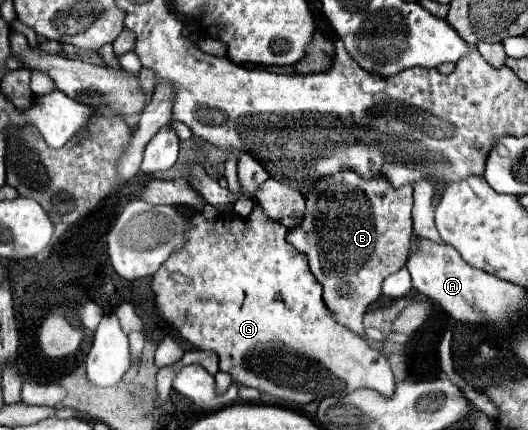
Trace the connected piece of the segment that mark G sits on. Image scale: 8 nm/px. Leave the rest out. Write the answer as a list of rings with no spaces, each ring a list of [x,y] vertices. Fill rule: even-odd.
[[[255,207],[253,209],[253,213],[245,219],[245,217],[237,217],[237,215],[225,215],[225,221],[219,217],[219,219],[215,219],[215,223],[207,223],[207,219],[203,219],[201,215],[195,215],[195,217],[191,217],[191,231],[187,231],[187,237],[189,237],[189,241],[187,241],[187,247],[183,247],[183,251],[179,251],[179,253],[175,253],[175,255],[171,255],[171,259],[167,261],[167,263],[163,263],[163,267],[153,275],[153,291],[155,291],[155,303],[157,303],[157,313],[165,319],[165,321],[169,321],[173,327],[177,327],[179,331],[181,331],[181,337],[183,339],[187,339],[191,345],[195,345],[195,347],[199,347],[199,349],[203,349],[203,351],[215,351],[217,355],[219,355],[219,369],[223,371],[223,373],[229,373],[231,375],[231,379],[233,379],[233,383],[235,385],[245,385],[245,387],[255,387],[255,389],[259,389],[259,391],[265,391],[265,393],[269,393],[269,395],[273,395],[273,397],[277,397],[277,399],[283,399],[283,401],[295,401],[295,403],[309,403],[309,401],[313,401],[315,399],[315,387],[317,387],[317,399],[323,399],[323,397],[345,397],[345,395],[349,395],[349,393],[353,393],[353,391],[357,391],[357,389],[373,389],[373,391],[377,391],[377,393],[381,393],[383,397],[391,397],[393,393],[395,393],[395,377],[393,377],[393,373],[391,373],[391,367],[389,367],[389,363],[387,363],[387,359],[385,359],[385,355],[379,351],[379,349],[375,349],[373,345],[369,345],[369,341],[367,339],[363,339],[363,337],[359,337],[359,335],[355,335],[351,329],[347,329],[345,325],[341,325],[341,323],[335,323],[335,319],[333,319],[333,315],[331,315],[331,311],[325,307],[325,303],[323,303],[323,299],[321,299],[321,287],[319,287],[319,283],[317,283],[317,279],[309,273],[309,267],[307,267],[307,261],[297,253],[297,251],[291,251],[291,245],[287,243],[287,229],[283,227],[283,225],[279,225],[279,223],[275,223],[275,221],[271,221],[271,219],[267,219],[265,215],[263,215],[263,211],[259,211],[259,207]],[[173,273],[181,273],[181,275],[185,275],[185,281],[179,281],[179,279],[173,279]]]

